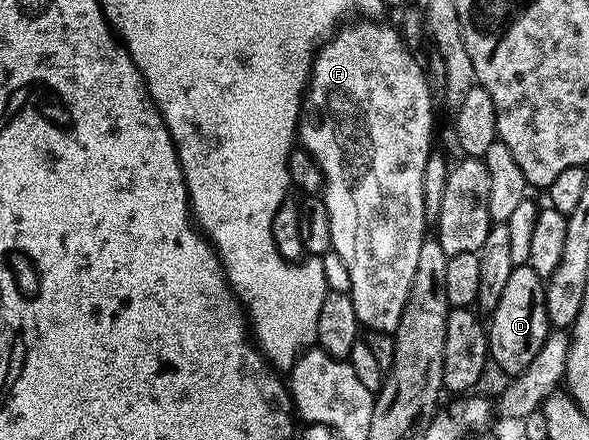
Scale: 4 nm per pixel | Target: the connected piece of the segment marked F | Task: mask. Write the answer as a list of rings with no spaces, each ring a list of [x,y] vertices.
[[[361,17],[356,21],[346,22],[317,48],[313,57],[313,68],[309,74],[309,83],[305,87],[305,97],[301,101],[301,113],[297,116],[297,139],[300,146],[310,151],[325,178],[323,198],[327,205],[327,213],[331,221],[331,241],[339,257],[347,265],[351,277],[349,296],[353,298],[355,313],[362,328],[369,331],[392,333],[399,325],[399,317],[403,317],[403,309],[407,305],[407,297],[411,293],[411,281],[415,277],[415,265],[419,261],[419,249],[427,237],[425,210],[423,209],[423,173],[427,169],[433,147],[433,91],[429,88],[430,76],[426,68],[417,64],[414,53],[400,30],[389,23],[377,23],[376,18]]]

